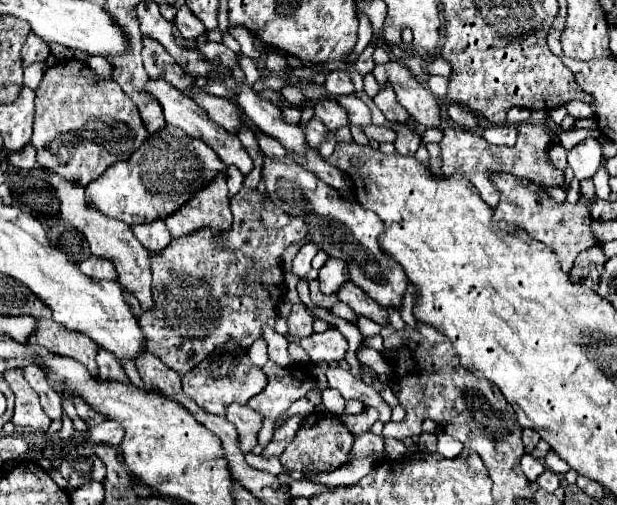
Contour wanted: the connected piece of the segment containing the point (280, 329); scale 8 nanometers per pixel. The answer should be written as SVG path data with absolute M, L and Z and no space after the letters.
M281 317L278 318L274 329L289 342L301 345L312 361L342 361L348 351L348 341L338 329L328 329L326 333L312 333L310 337L296 339L289 336L286 320Z

